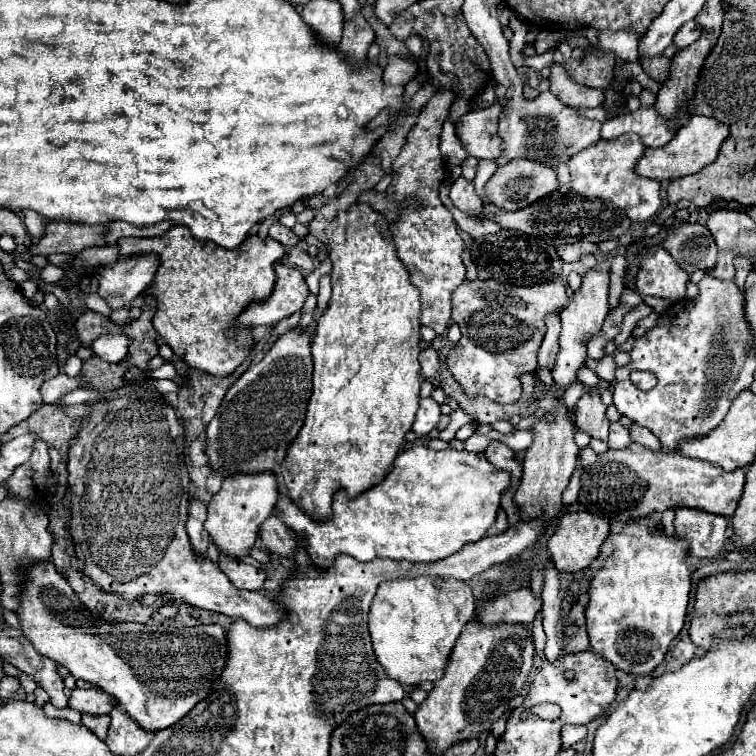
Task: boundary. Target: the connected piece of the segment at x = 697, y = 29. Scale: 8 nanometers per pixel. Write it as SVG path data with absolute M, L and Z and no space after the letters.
M689 20L687 24L683 24L683 28L679 28L679 32L675 34L675 40L673 40L673 44L677 46L677 48L687 48L687 46L691 46L695 40L699 40L699 36L701 36L701 26L697 24L697 20Z

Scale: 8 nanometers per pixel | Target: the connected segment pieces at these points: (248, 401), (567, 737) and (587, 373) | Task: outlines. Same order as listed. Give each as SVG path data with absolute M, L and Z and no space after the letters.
M291 328L275 340L267 350L263 360L251 366L229 390L221 402L217 416L207 426L207 456L211 468L225 466L227 472L279 472L279 466L287 454L289 444L299 434L307 412L307 402L311 398L313 378L313 358L311 358L311 332L303 328Z
M565 725L561 730L561 742L563 747L571 747L580 742L587 735L585 726Z
M583 362L581 368L577 370L577 378L579 378L579 382L583 382L585 386L597 386L597 382L599 382L597 374L587 366L587 362Z

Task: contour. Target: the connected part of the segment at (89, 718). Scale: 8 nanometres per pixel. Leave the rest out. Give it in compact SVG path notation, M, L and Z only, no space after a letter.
M83 714L83 726L89 728L99 740L105 740L107 728L109 728L111 718L109 716L93 716L93 714Z

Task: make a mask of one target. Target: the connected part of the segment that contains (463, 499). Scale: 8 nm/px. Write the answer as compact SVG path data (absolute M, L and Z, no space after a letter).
M413 446L403 450L395 458L395 468L387 478L373 486L369 492L361 494L355 500L349 500L345 492L337 492L333 498L333 518L327 522L315 522L305 516L285 494L277 502L279 518L299 536L305 544L311 560L319 568L329 568L329 564L339 556L347 554L359 562L371 562L375 556L391 560L409 560L409 562L435 562L459 552L465 544L477 542L495 522L497 510L501 508L501 494L511 486L511 474L497 470L485 454L475 454L467 450L431 450L429 446Z

